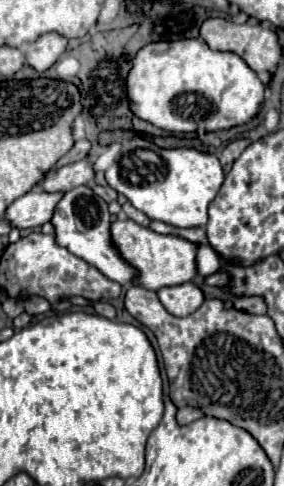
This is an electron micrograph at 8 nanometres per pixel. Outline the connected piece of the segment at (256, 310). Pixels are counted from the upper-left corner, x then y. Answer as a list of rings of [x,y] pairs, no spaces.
[[[241,296],[235,300],[233,304],[237,310],[245,310],[251,314],[265,314],[267,312],[267,304],[261,296]]]

